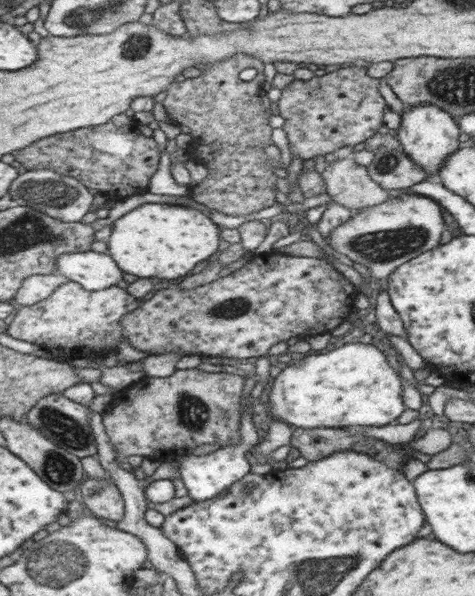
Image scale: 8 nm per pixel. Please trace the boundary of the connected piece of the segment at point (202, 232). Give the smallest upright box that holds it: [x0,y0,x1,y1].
[106,204,218,283]

